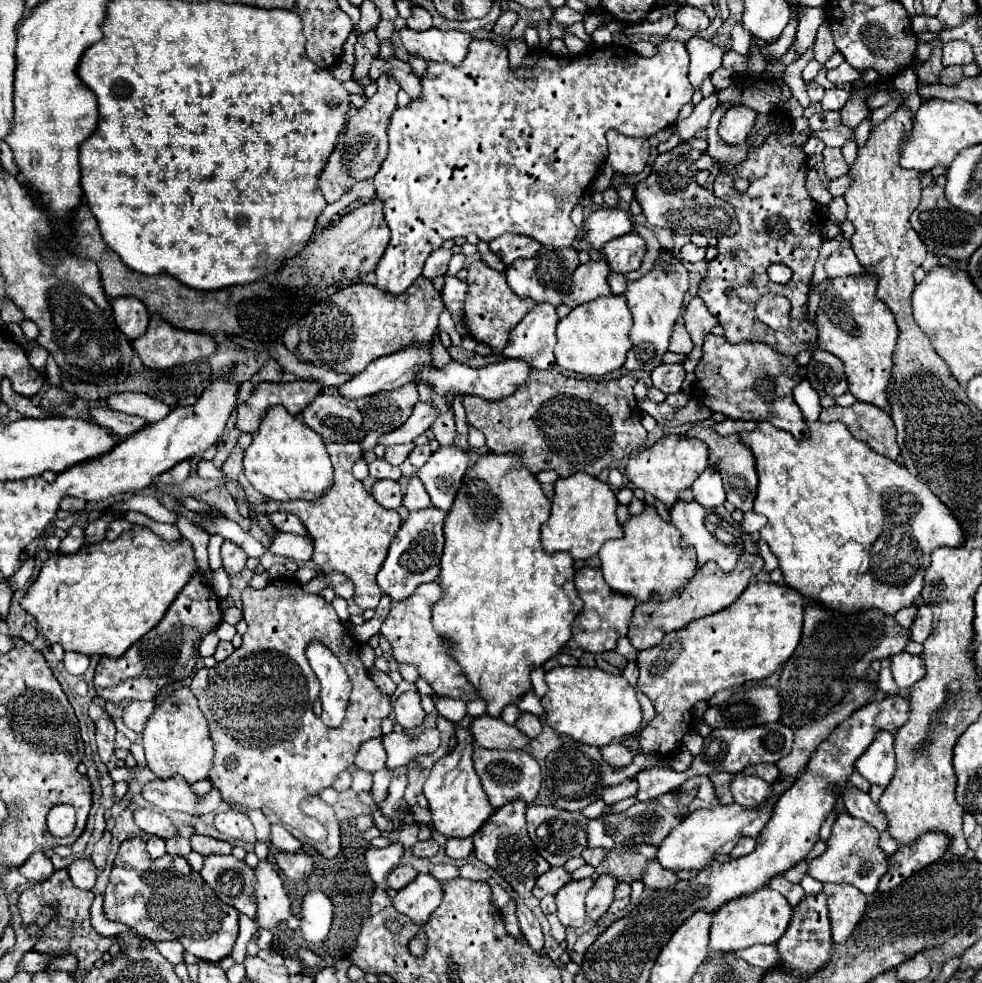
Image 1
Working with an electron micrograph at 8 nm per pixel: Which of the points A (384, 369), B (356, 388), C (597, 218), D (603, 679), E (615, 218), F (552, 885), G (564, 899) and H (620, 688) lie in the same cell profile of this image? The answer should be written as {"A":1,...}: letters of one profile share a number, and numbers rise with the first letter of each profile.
{"A":1,"B":1,"C":2,"D":3,"E":2,"F":4,"G":5,"H":3}

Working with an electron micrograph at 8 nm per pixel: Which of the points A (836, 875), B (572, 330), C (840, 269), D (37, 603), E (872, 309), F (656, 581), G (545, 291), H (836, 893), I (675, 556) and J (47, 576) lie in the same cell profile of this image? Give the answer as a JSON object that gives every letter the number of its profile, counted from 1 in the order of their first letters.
{"A":1,"B":2,"C":3,"D":4,"E":5,"F":6,"G":7,"H":8,"I":6,"J":4}

